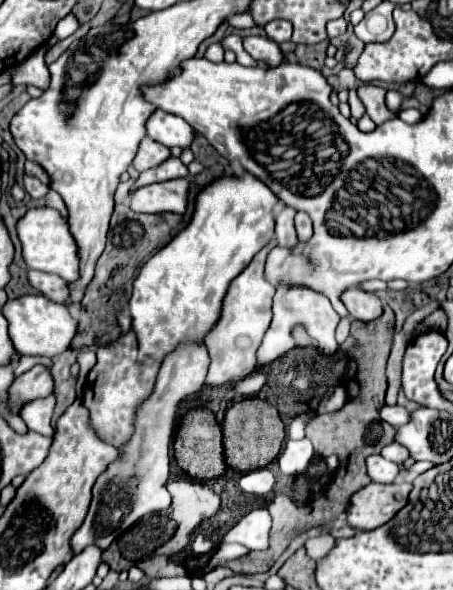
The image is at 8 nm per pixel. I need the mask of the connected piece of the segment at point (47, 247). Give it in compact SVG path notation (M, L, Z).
M39 206L39 208L27 210L27 214L17 222L17 234L23 248L23 260L29 268L57 274L67 282L79 280L79 264L81 264L79 248L69 230L67 218L63 218L55 208Z

